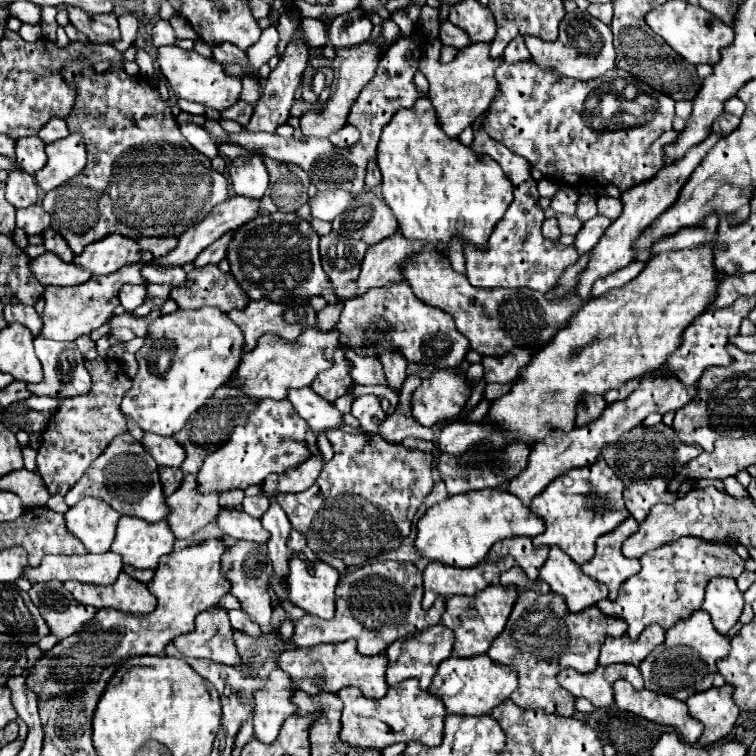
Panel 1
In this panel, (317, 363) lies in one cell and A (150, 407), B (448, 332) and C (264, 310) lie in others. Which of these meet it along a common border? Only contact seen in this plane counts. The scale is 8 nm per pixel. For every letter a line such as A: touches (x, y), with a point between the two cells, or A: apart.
A: touches (237, 368)
B: touches (338, 336)
C: touches (279, 337)

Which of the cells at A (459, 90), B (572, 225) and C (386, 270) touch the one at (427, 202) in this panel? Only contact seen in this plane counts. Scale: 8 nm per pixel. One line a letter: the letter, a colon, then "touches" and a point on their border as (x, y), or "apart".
A: touches (437, 120)
B: apart
C: touches (411, 238)

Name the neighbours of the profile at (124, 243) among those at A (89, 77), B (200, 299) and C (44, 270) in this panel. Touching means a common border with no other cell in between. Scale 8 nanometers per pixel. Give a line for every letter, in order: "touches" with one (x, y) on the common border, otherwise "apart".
A: touches (106, 237)
B: apart
C: touches (82, 267)

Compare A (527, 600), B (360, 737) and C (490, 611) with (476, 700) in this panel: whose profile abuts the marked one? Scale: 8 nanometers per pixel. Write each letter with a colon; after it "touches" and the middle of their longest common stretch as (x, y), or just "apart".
A: touches (509, 667)
B: touches (440, 700)
C: touches (469, 656)

